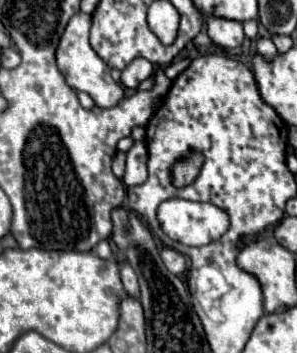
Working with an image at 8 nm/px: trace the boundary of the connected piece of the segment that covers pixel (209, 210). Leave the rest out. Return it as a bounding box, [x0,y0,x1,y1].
[157,199,229,245]

